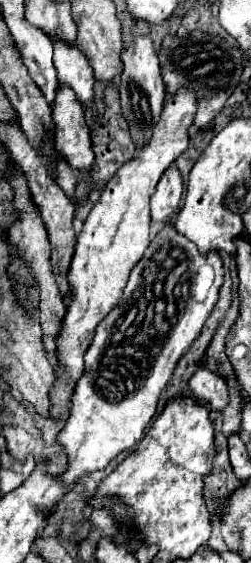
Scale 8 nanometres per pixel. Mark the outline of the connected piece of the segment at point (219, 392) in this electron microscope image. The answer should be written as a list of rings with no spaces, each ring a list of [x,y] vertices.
[[[201,367],[191,377],[189,387],[191,387],[191,391],[193,391],[193,395],[197,399],[203,399],[203,401],[211,403],[211,407],[217,409],[217,411],[225,409],[227,403],[229,403],[229,387],[227,387],[227,381],[221,375],[209,371],[209,369],[203,369]]]

